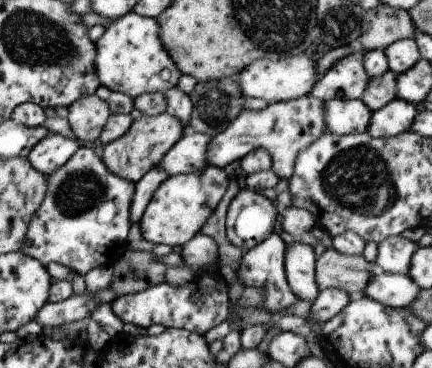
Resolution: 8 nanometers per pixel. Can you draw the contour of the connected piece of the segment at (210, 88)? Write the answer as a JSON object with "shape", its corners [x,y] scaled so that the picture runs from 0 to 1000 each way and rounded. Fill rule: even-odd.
{"shape":[[[544,212],[456,220],[435,261],[444,280],[435,340],[449,359],[479,364],[486,375],[530,340],[558,302],[567,269]],[[484,253],[512,258],[498,272],[479,264]]]}

